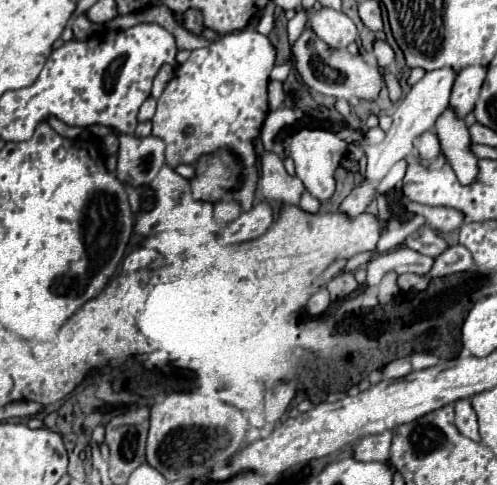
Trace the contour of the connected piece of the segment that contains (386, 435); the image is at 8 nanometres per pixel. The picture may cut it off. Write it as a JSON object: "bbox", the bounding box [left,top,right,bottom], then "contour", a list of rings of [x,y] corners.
{"bbox":[354,430,392,466],"contour":[[[392,430],[374,436],[364,436],[362,440],[358,440],[354,458],[362,462],[382,462],[390,466],[390,442],[392,442]]]}

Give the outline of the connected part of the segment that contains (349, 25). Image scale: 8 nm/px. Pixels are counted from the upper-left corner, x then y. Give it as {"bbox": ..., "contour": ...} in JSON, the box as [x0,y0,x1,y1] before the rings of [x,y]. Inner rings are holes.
{"bbox":[306,8,356,48],"contour":[[[322,8],[308,16],[306,28],[310,28],[320,40],[324,40],[332,48],[346,48],[356,40],[356,26],[344,14],[332,8]]]}

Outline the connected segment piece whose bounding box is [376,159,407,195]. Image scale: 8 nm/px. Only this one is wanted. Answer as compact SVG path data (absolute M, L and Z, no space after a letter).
M406 160L400 162L396 162L388 172L386 172L386 176L382 176L380 178L380 182L378 182L378 188L376 188L376 192L385 195L390 189L394 189L397 186L401 186L403 181L405 172L407 168Z

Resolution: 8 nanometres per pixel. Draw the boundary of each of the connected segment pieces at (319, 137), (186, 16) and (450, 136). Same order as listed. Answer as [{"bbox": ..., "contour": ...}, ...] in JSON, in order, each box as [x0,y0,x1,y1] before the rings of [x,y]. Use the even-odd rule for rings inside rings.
[{"bbox":[290,128,348,202],"contour":[[[302,128],[290,136],[290,156],[296,164],[296,176],[302,180],[306,190],[318,198],[318,202],[328,200],[334,194],[334,188],[336,188],[334,172],[338,168],[340,158],[346,154],[346,148],[348,148],[348,144],[330,130]]]},{"bbox":[182,8,204,36],"contour":[[[188,8],[188,10],[182,14],[182,26],[184,26],[188,32],[200,36],[200,34],[204,32],[204,18],[202,18],[202,12],[196,10],[196,8]]]},{"bbox":[436,108,478,186],"contour":[[[446,108],[436,120],[436,136],[444,158],[450,162],[458,182],[462,186],[474,184],[478,180],[478,156],[472,152],[472,138],[454,108]]]}]

